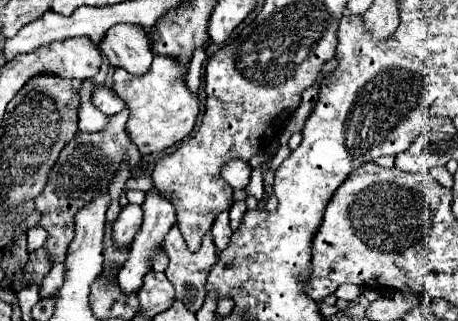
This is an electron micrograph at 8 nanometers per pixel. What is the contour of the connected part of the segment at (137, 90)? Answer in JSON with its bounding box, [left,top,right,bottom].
[113,56,199,156]

